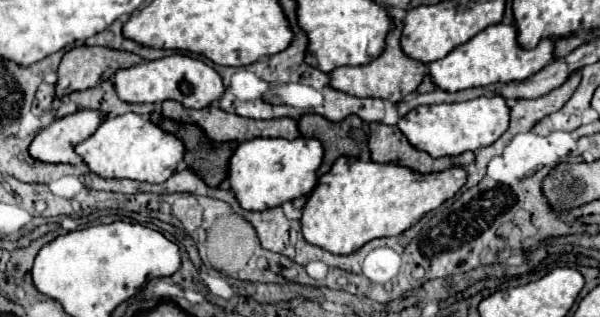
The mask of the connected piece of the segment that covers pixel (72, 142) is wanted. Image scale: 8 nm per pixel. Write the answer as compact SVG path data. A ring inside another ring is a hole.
M79 110L53 120L29 144L31 158L45 164L81 164L81 158L75 154L75 146L89 138L101 120L103 114L97 110Z

